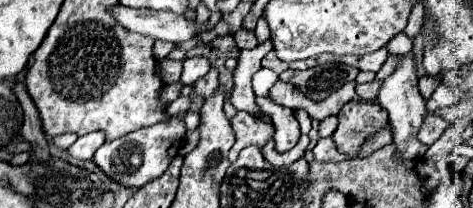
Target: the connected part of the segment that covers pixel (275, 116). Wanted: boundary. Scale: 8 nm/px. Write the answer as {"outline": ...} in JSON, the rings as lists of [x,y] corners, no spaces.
{"outline":[[[256,97],[261,111],[268,115],[276,127],[276,151],[292,149],[300,139],[300,125],[294,119],[293,111],[282,105],[276,105],[266,97]]]}

